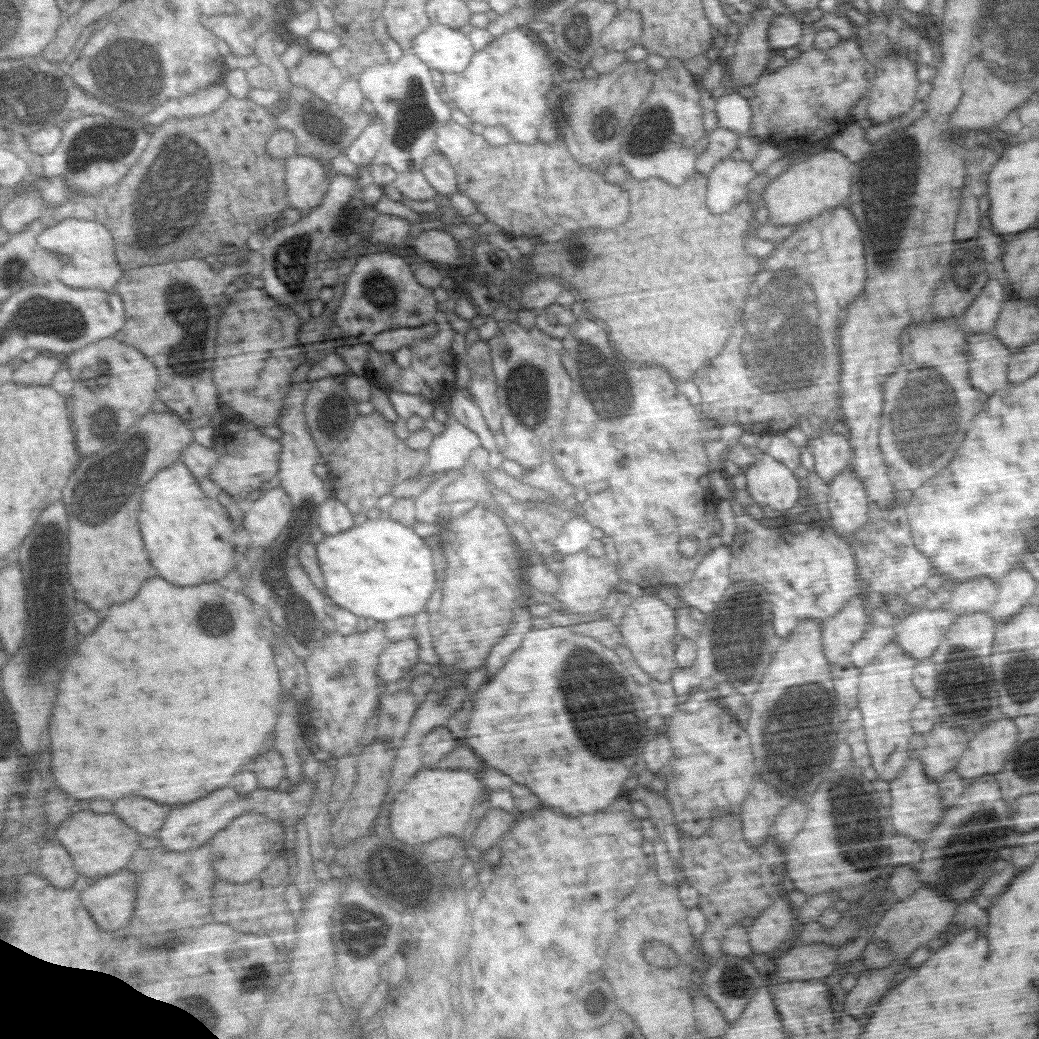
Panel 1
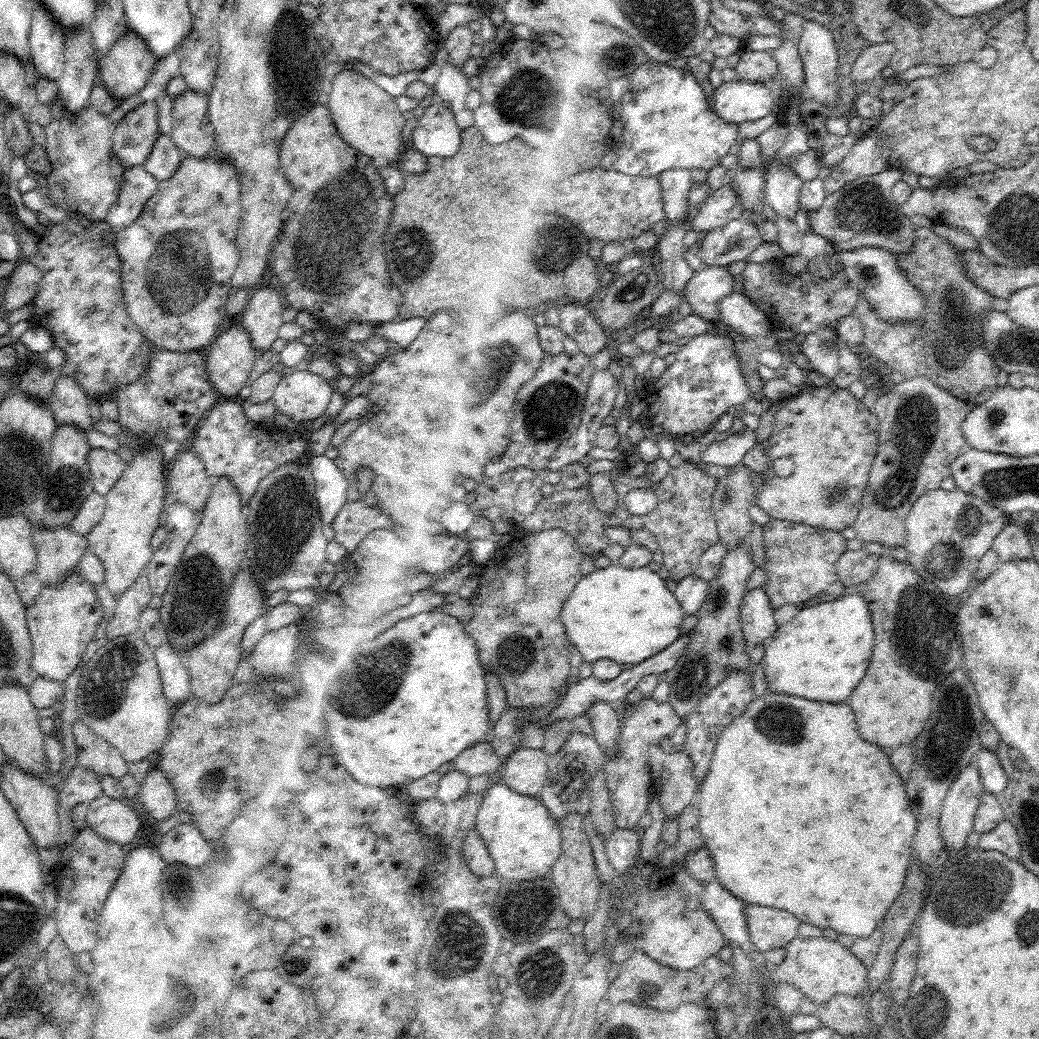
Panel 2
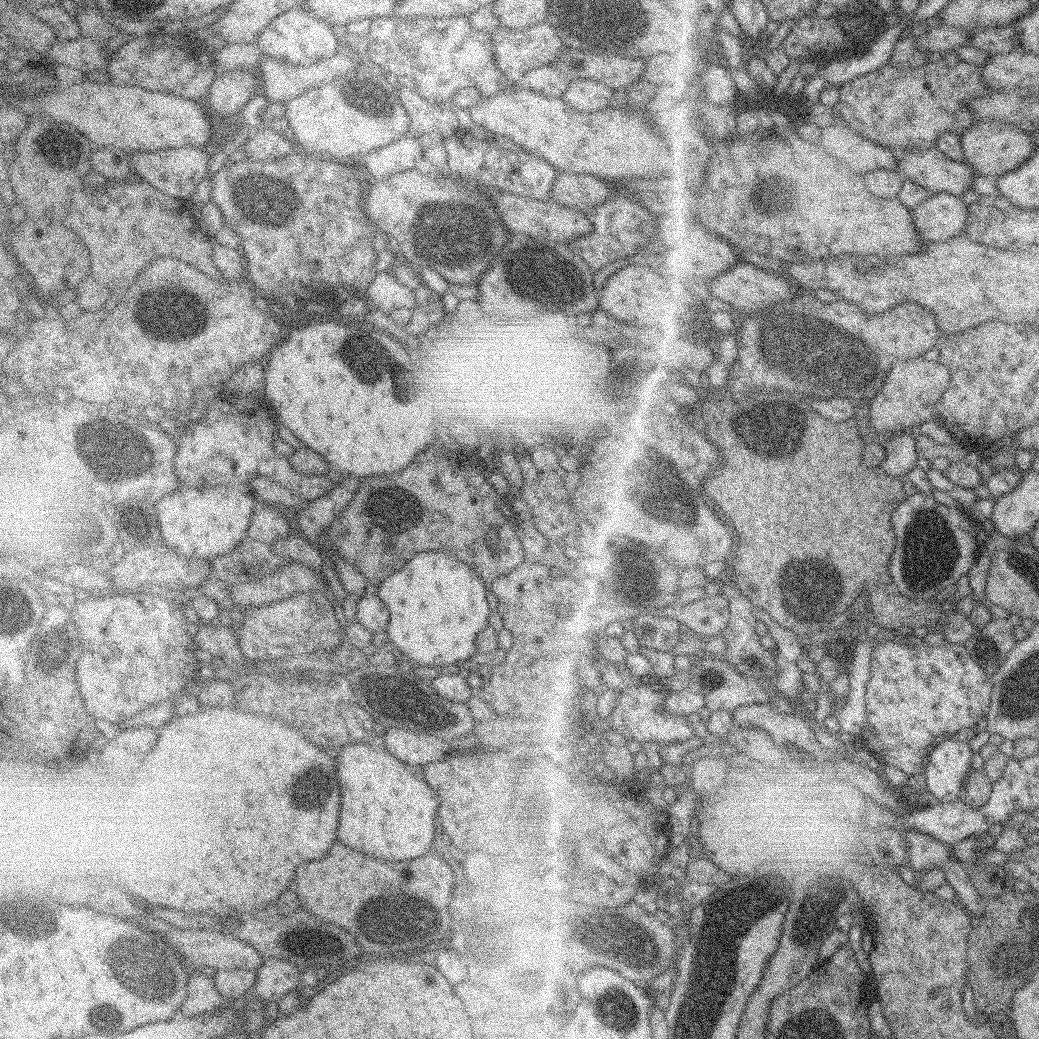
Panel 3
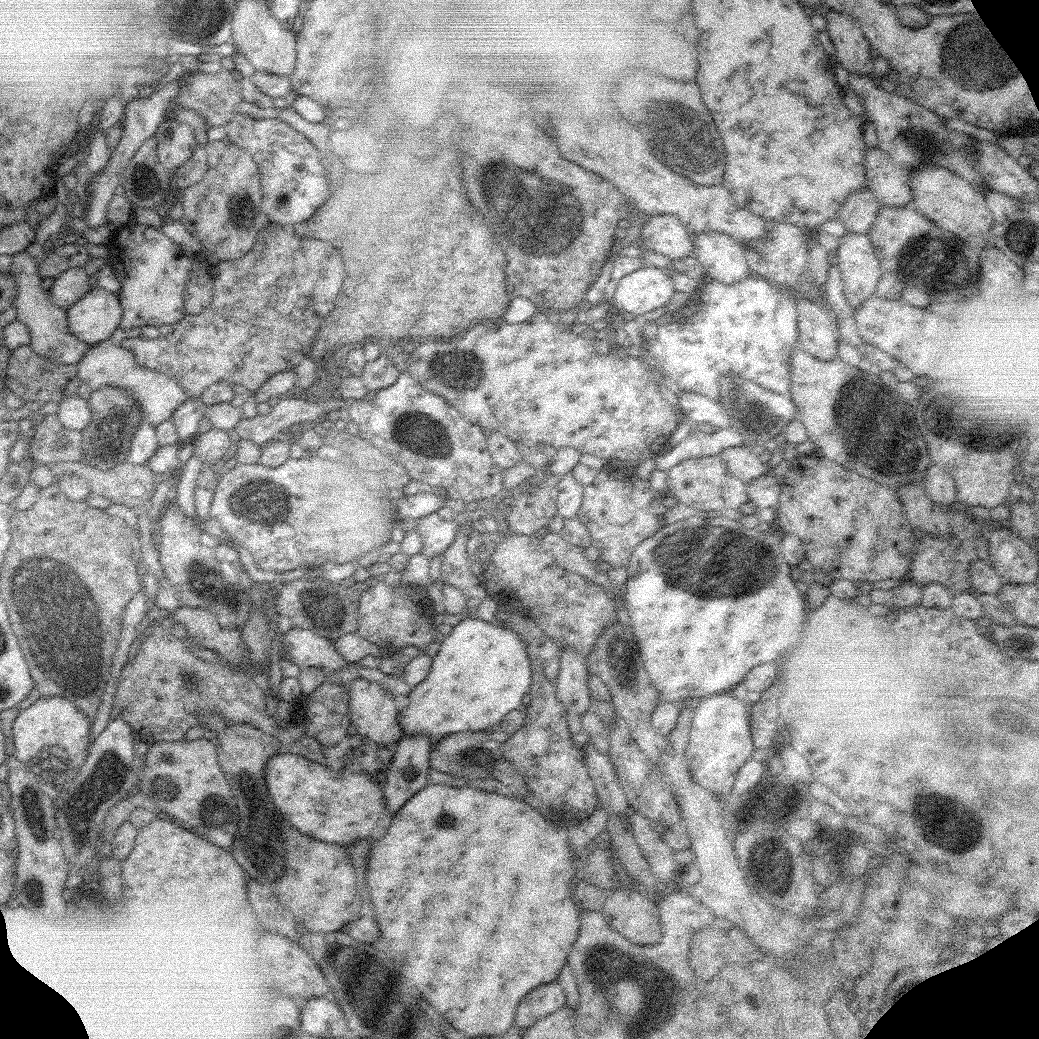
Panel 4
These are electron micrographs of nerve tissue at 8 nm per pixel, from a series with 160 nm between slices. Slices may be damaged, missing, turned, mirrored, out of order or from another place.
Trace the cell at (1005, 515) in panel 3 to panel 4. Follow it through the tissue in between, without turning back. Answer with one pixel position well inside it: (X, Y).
(282, 1)

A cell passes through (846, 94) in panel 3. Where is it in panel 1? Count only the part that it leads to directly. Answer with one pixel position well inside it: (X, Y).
(1021, 365)

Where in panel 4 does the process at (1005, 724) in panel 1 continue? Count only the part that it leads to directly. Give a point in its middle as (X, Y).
(1002, 286)

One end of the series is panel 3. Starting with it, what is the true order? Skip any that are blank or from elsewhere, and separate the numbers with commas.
3, 2, 1, 4

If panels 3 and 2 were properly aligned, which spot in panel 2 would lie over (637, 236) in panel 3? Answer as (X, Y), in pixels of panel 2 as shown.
(244, 402)

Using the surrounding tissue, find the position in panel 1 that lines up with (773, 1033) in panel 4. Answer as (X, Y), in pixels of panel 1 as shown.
(244, 1022)

